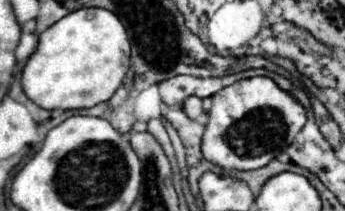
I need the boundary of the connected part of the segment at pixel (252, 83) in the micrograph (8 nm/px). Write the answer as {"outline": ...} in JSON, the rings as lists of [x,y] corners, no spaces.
{"outline":[[[270,77],[242,79],[224,87],[212,95],[208,117],[210,121],[202,139],[204,157],[224,169],[236,171],[264,167],[294,141],[294,135],[306,123],[304,107],[290,93],[282,91]]]}

